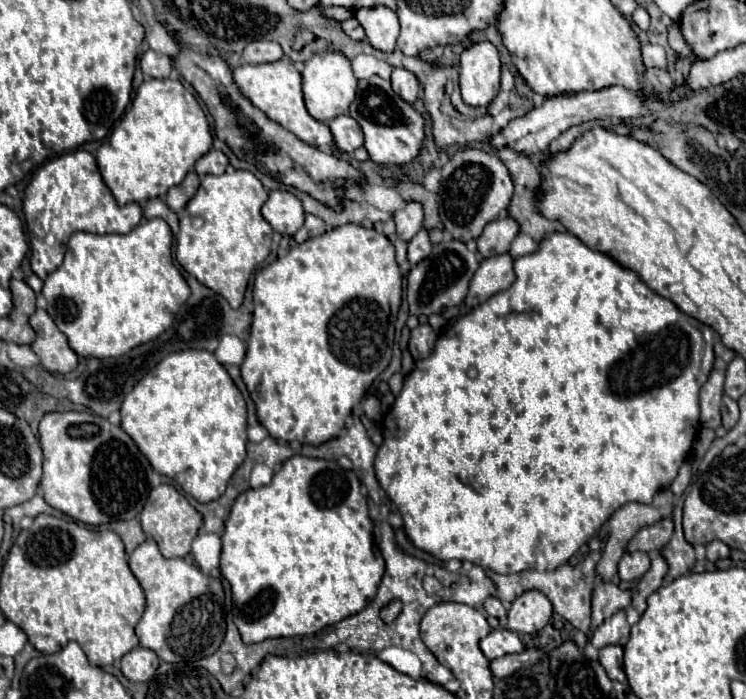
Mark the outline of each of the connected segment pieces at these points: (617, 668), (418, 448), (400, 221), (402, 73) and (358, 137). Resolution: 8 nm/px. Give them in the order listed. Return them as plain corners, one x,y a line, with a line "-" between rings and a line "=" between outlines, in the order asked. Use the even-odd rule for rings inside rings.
606,645
600,649
600,659
602,667
606,669
608,677
620,683
626,683
624,667
622,667
622,647
620,645
=
552,233
544,237
538,251
514,261
514,273
516,281
506,291
500,291
458,319
438,337
432,355
416,361
416,367
404,379
394,407
384,419
384,443
378,449
374,469
380,487
388,493
392,503
398,505
412,543
432,553
436,559
470,561
496,573
518,573
524,569
554,571
564,565
618,507
632,501
652,503
654,493
674,481
700,429
698,393
708,381
708,371
714,368
716,335
711,327
702,326
696,319
684,315
670,299
656,295
634,271
624,269
610,255
590,249
572,233
-
640,321
668,321
668,325
654,335
642,335
648,331
640,329
=
406,201
406,205
394,213
394,221
396,221
398,237
410,241
422,229
422,221
424,221
422,205
418,201
=
398,67
398,69
392,69
390,81
392,81
392,91
394,91
398,97
402,97
406,103
414,103
414,101
418,99
418,95
420,95
420,85
418,85
416,77
414,77
410,71
400,69
400,67
=
340,115
340,117
332,119
328,123
328,127
332,131
338,151
354,153
358,147
362,147
362,143
364,143
362,129
358,127
358,123
350,115

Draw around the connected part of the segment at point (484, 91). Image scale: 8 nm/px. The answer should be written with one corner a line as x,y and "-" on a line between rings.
478,41
460,55
460,89
468,105
488,105
500,85
500,53
490,41

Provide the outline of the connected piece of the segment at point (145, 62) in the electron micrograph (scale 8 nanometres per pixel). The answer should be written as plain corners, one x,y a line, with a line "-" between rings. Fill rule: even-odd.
148,49
142,59
140,59
140,67
142,67
142,73
144,77
154,77
154,79
166,79
172,71
172,59
164,53
158,53
158,51
152,51

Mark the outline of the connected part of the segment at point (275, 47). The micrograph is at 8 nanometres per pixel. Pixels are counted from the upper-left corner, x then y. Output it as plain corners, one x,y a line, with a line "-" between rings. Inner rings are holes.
254,41
248,43
242,51
244,59
248,63
272,63
272,61
280,61
284,59
284,51
278,43
274,41

